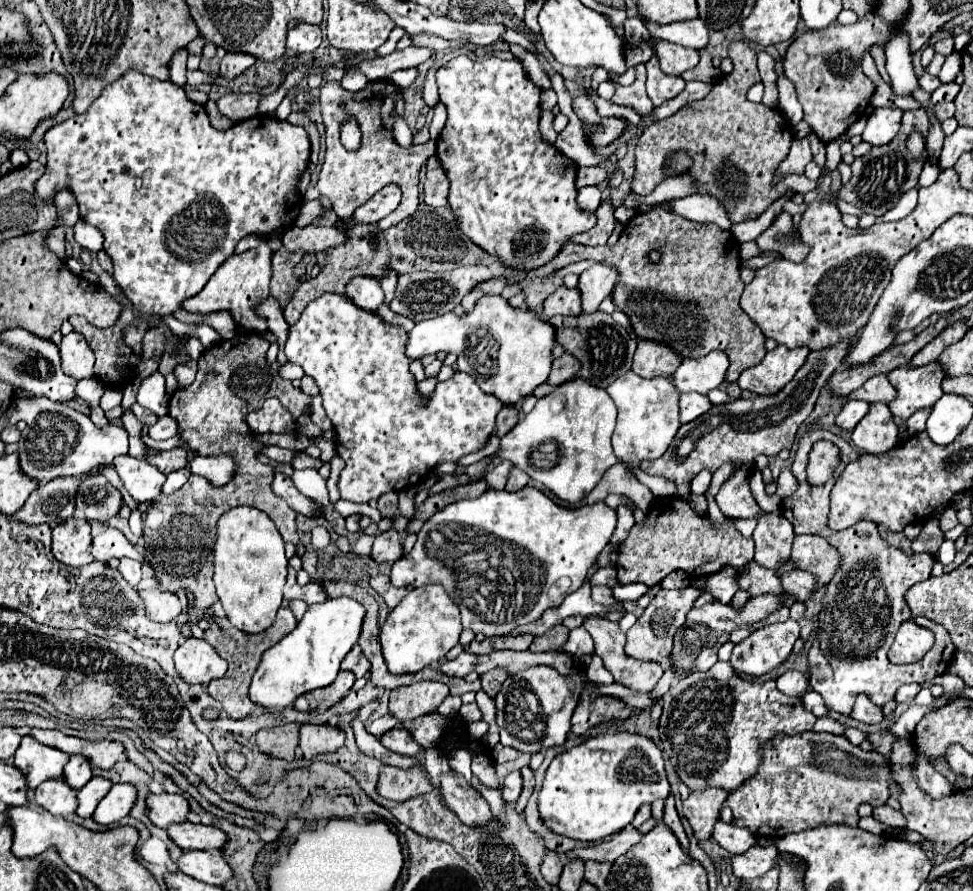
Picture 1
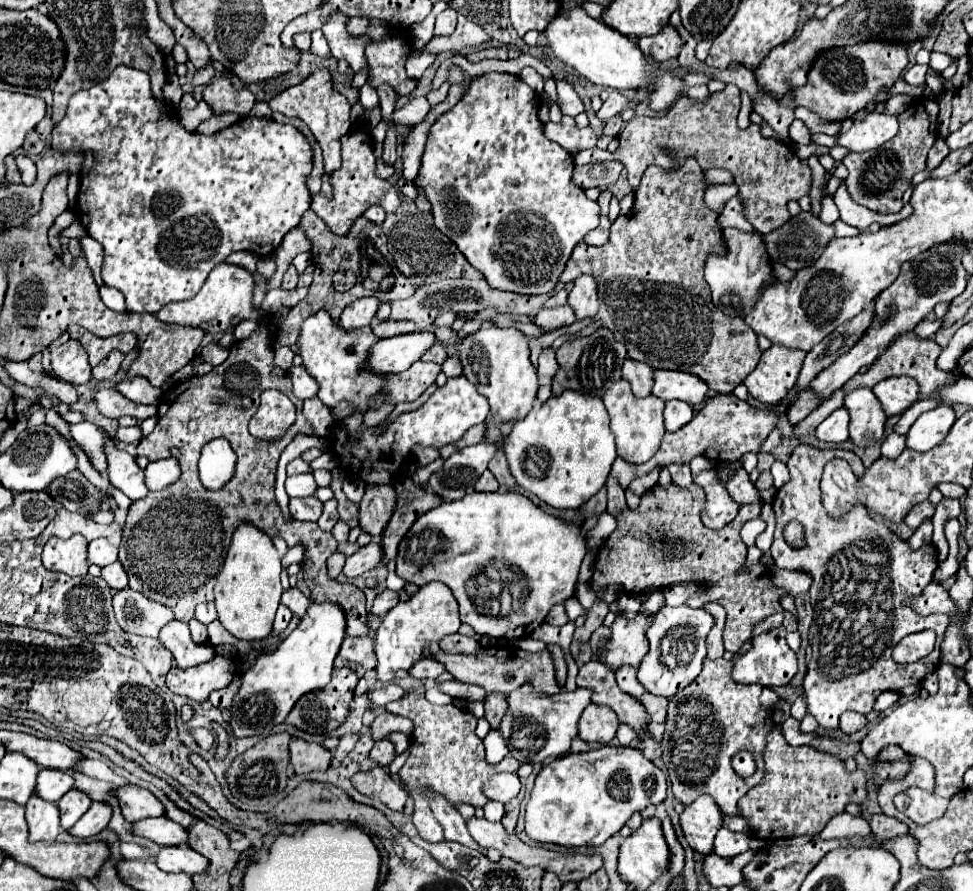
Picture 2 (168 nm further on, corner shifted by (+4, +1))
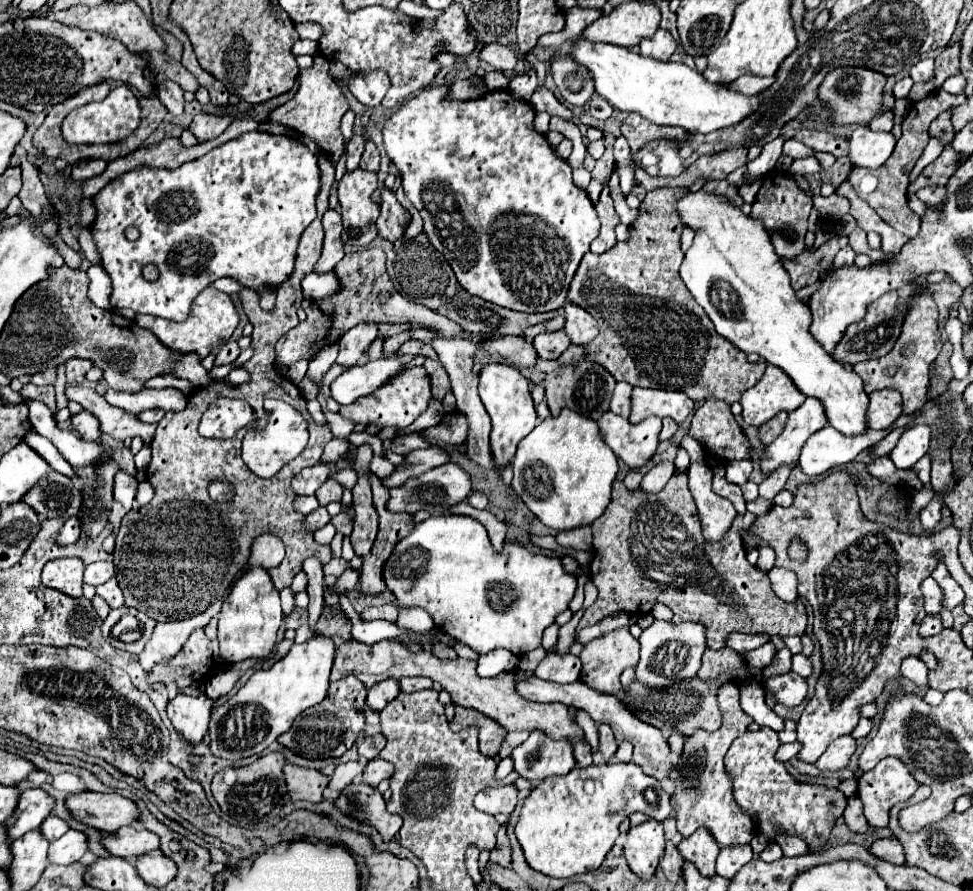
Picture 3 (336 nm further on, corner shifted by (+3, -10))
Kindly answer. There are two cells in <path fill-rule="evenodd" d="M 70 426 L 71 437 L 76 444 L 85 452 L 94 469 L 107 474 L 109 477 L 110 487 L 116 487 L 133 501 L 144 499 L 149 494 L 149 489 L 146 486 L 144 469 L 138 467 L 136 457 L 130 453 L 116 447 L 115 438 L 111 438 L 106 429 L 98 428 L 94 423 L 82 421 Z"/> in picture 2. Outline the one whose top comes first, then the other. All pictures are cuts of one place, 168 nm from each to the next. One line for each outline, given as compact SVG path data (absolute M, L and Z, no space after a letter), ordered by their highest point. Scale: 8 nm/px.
M82 421L70 426L71 437L85 452L94 469L105 472L107 461L105 457L105 436L94 423Z
M100 428L105 436L105 474L109 477L110 487L116 487L133 501L144 499L149 494L144 469L138 467L136 457L116 447L115 438L111 438L106 429Z

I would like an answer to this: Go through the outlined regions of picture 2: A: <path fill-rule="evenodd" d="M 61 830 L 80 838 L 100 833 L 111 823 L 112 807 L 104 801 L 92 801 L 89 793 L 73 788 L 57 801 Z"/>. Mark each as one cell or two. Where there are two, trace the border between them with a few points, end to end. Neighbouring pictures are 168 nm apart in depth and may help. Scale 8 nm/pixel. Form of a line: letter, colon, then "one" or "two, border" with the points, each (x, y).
A: two, border (93, 801), (80, 816), (67, 830)

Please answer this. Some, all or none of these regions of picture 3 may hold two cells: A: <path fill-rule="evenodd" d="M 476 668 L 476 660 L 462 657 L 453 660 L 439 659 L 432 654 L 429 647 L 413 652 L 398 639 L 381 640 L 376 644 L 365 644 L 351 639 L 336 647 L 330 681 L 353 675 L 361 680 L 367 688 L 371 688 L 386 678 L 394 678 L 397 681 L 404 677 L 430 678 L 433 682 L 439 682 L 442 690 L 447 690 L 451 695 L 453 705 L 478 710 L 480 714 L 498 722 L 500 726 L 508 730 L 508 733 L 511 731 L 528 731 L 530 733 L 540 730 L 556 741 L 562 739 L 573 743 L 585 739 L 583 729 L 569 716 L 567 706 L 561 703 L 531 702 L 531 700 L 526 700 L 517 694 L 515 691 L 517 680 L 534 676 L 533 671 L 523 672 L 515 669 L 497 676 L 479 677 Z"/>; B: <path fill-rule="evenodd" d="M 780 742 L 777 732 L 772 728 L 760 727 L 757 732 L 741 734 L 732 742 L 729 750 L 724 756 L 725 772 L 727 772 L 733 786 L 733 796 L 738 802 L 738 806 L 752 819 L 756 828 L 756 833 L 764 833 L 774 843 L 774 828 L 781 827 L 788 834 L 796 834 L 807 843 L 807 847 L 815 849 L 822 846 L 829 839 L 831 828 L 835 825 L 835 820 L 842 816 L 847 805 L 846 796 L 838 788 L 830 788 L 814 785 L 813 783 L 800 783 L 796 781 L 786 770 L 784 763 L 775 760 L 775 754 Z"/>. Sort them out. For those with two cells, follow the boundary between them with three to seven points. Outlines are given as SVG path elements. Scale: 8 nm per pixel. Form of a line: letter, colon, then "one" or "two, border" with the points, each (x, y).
A: one
B: one

